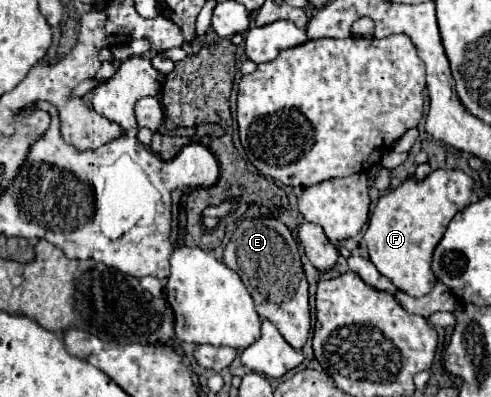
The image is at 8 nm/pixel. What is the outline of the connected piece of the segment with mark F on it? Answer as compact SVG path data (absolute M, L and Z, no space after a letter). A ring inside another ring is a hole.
M435 170L423 182L409 178L399 188L385 192L371 214L365 232L369 256L377 270L413 298L429 294L437 280L431 270L433 250L443 238L451 218L469 206L467 196L475 196L473 178L461 170Z

